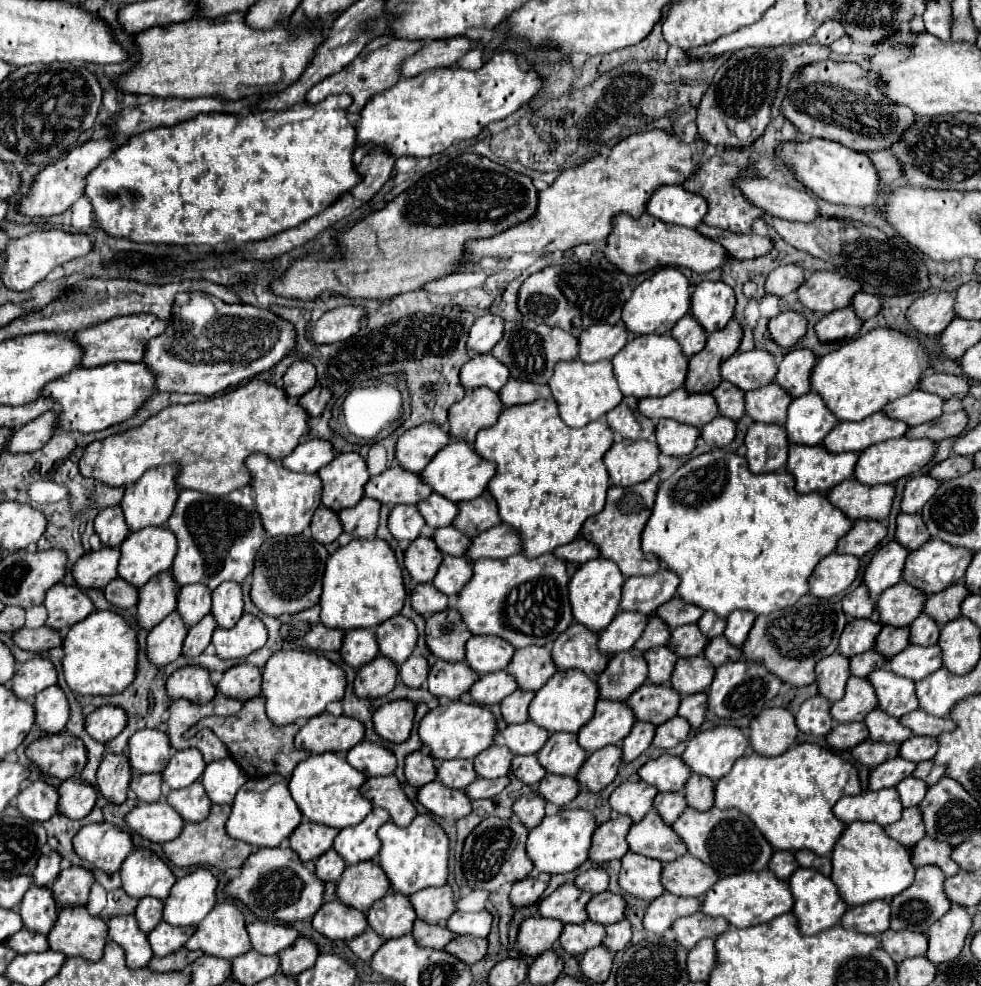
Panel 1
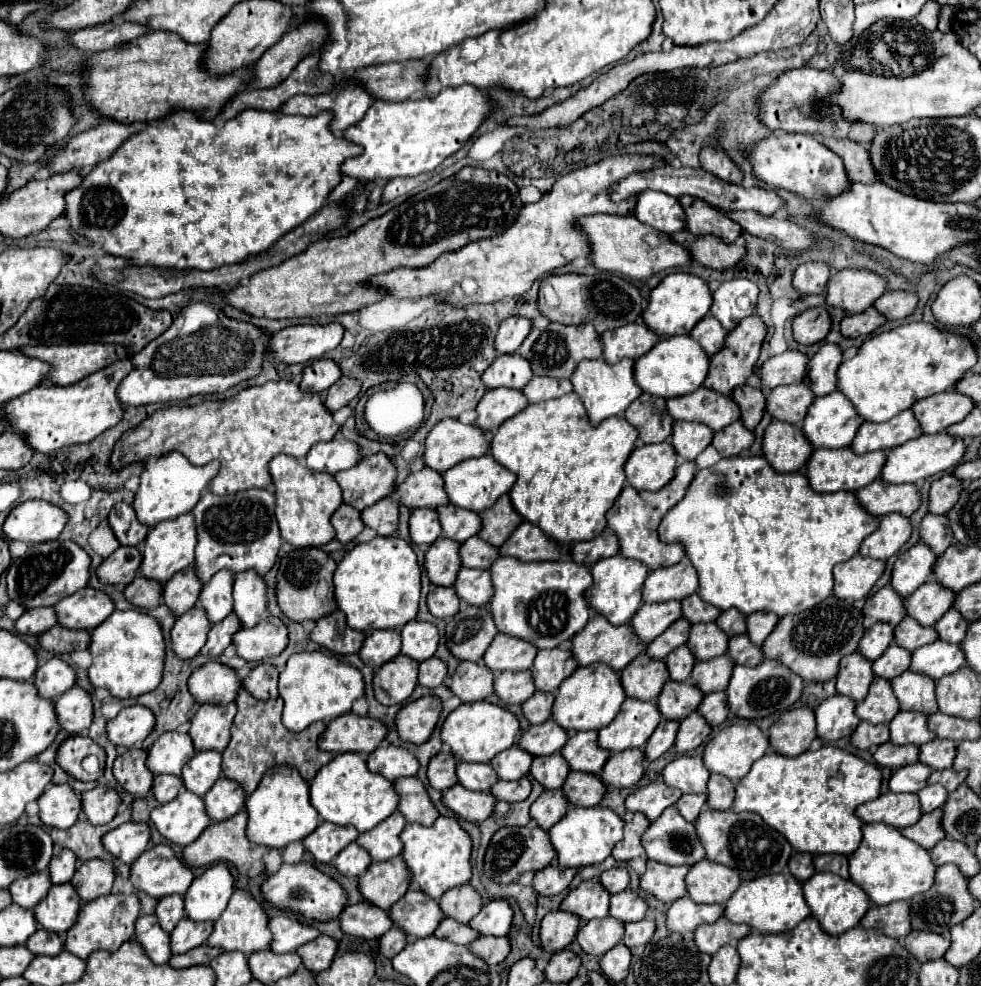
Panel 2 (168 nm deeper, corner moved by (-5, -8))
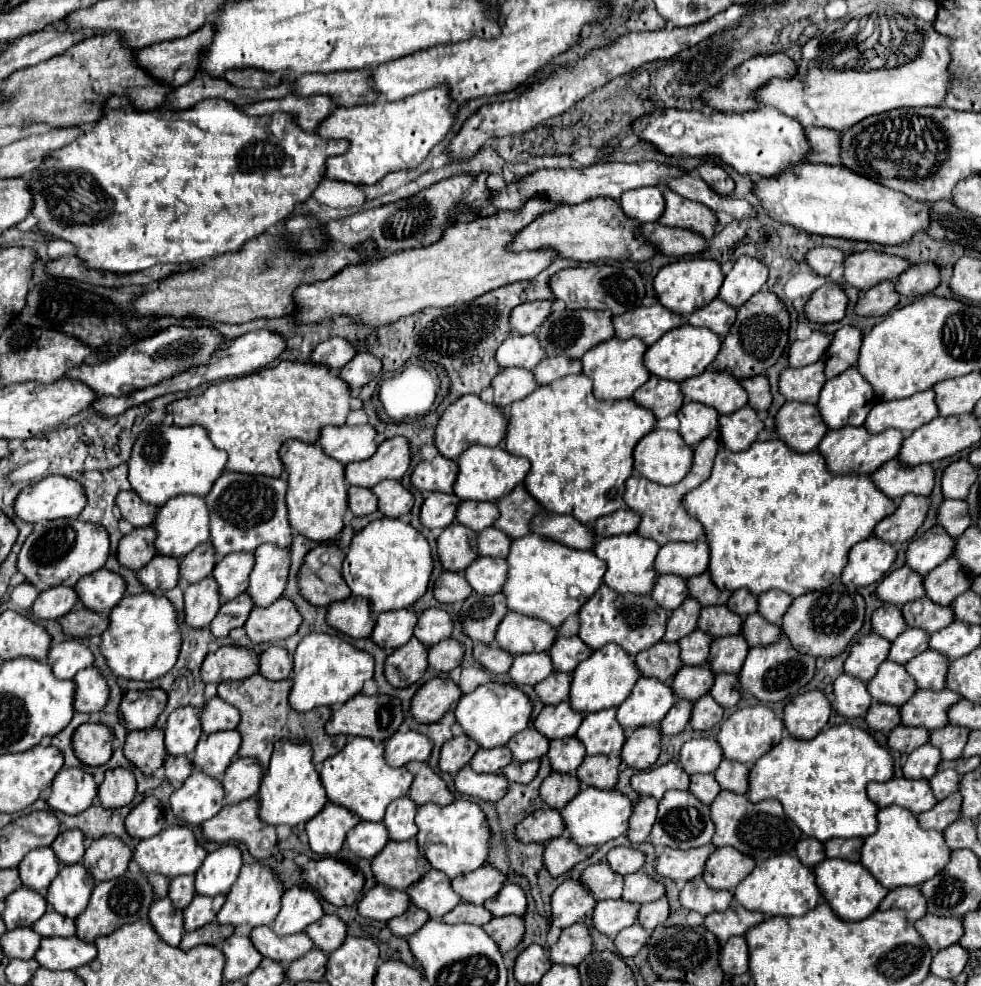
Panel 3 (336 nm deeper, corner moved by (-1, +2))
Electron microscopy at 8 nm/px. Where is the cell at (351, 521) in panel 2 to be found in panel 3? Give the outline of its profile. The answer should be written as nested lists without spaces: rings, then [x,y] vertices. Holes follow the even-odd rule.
[[[350,487],[348,489],[348,507],[350,507],[352,515],[356,515],[356,517],[370,515],[376,511],[376,497],[372,495],[370,489]]]

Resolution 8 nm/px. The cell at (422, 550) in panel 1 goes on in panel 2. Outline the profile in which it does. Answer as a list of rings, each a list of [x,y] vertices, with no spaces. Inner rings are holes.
[[[440,537],[432,543],[424,561],[432,583],[442,587],[454,585],[454,577],[458,577],[458,569],[462,567],[458,557],[458,545],[458,541],[450,541],[446,537]]]

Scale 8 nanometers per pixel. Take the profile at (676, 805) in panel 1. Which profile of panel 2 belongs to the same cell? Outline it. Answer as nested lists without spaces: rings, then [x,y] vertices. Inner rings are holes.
[[[694,793],[692,795],[682,795],[674,807],[682,813],[682,817],[686,821],[696,821],[698,813],[706,807],[706,793],[700,793],[700,795],[694,795]]]

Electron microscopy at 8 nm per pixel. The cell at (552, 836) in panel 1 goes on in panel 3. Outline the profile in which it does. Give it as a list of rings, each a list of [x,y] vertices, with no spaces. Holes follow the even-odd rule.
[[[584,787],[570,803],[566,809],[560,811],[562,819],[564,819],[564,827],[568,837],[580,845],[580,847],[588,847],[588,845],[604,845],[606,841],[612,841],[620,835],[624,835],[628,831],[628,817],[632,813],[632,801],[618,793],[618,791],[598,791],[594,787]]]

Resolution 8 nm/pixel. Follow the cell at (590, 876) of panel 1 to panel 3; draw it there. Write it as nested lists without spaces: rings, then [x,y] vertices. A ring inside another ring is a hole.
[[[614,847],[606,855],[606,861],[614,873],[628,875],[628,873],[636,873],[642,867],[644,855],[632,847]]]

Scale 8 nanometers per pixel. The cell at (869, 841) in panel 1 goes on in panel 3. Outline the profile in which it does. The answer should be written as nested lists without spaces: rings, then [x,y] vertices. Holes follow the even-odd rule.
[[[890,805],[878,811],[878,829],[870,837],[864,839],[862,853],[860,853],[860,863],[874,875],[874,879],[886,887],[916,887],[922,885],[924,881],[932,879],[936,873],[940,873],[948,859],[950,859],[950,849],[944,843],[944,837],[940,831],[924,831],[918,827],[914,813]]]

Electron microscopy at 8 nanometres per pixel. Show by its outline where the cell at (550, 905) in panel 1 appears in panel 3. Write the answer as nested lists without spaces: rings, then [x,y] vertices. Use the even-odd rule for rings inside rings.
[[[606,863],[588,865],[580,873],[580,883],[594,897],[594,901],[618,899],[622,893],[622,877],[614,875]]]

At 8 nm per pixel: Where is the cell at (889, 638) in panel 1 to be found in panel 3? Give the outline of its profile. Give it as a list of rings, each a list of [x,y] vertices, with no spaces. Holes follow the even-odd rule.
[[[924,599],[924,609],[920,615],[912,615],[910,613],[910,605],[902,607],[902,615],[908,627],[918,627],[922,631],[926,631],[928,635],[940,631],[942,627],[950,625],[954,621],[954,617],[950,615],[950,607],[938,607],[934,603],[930,603],[930,599]]]

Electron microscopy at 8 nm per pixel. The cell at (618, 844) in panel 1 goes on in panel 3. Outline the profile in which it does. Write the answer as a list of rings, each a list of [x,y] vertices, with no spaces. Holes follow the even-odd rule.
[[[644,797],[634,805],[634,811],[630,815],[630,827],[626,833],[632,845],[648,839],[650,829],[656,821],[656,807],[658,807],[658,801],[650,799],[650,797]]]

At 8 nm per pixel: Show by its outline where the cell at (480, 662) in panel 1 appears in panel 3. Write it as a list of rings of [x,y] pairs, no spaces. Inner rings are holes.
[[[506,613],[496,631],[496,643],[510,655],[548,651],[556,637],[556,629],[540,619],[526,619],[526,615]]]

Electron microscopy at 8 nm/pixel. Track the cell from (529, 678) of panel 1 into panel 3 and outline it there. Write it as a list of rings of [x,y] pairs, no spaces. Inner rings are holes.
[[[576,635],[574,637],[556,637],[556,641],[548,649],[548,655],[554,663],[554,671],[560,671],[560,673],[574,671],[576,663],[586,659],[590,653],[592,649],[588,649],[582,643],[582,639],[578,639]]]

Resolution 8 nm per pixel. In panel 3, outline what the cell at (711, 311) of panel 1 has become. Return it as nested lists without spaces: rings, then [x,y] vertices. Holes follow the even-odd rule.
[[[740,257],[720,287],[720,299],[730,307],[740,307],[762,289],[768,279],[766,265],[750,257]]]

